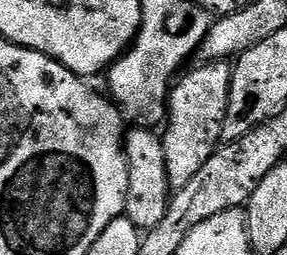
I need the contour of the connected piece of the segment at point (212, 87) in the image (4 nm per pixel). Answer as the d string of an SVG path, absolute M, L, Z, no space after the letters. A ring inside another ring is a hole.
M229 60L206 61L201 64L191 73L183 72L173 82L168 108L165 110L166 130L160 133L164 143L164 167L168 167L168 183L174 191L188 186L203 170L204 163L212 159L222 141L234 71Z

